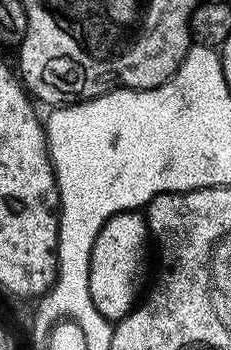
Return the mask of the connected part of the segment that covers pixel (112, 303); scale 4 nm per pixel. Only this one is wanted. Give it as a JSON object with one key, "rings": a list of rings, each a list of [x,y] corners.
{"rings":[[[139,211],[117,212],[102,226],[98,238],[92,247],[92,261],[90,262],[90,297],[93,298],[94,306],[98,313],[102,314],[109,322],[122,319],[127,312],[132,311],[141,295],[140,283],[144,280],[144,264],[140,259],[144,256],[144,247],[149,247],[150,233],[147,219],[139,216]]]}

